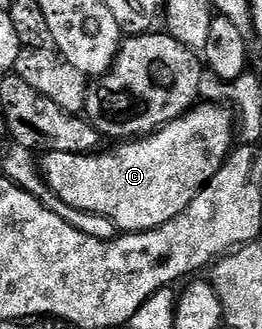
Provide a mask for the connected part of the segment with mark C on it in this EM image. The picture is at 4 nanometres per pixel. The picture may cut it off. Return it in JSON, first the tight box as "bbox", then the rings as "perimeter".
{"bbox":[40,101,236,233],"perimeter":[[[202,101],[151,135],[119,142],[111,146],[114,147],[111,151],[102,149],[89,155],[45,152],[40,159],[40,174],[48,190],[64,201],[64,205],[111,219],[122,233],[151,231],[184,213],[184,209],[188,209],[188,205],[192,205],[192,201],[206,188],[208,181],[216,177],[231,153],[230,142],[236,139],[235,131],[236,115],[229,106],[218,101]]]}

